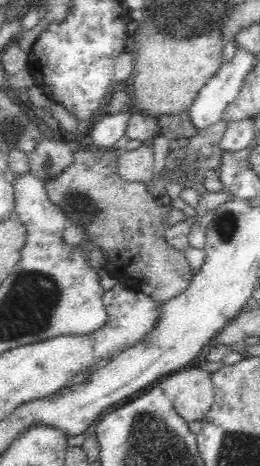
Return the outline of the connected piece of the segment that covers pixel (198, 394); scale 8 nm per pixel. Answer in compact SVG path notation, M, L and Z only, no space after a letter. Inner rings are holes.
M199 367L182 368L158 379L166 398L186 422L201 420L214 403L211 372Z

